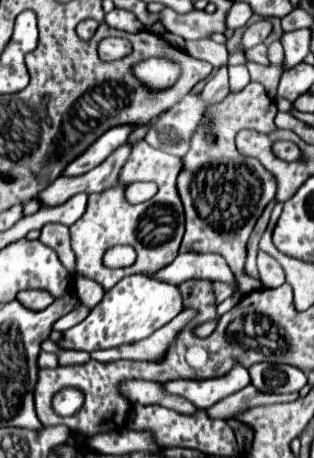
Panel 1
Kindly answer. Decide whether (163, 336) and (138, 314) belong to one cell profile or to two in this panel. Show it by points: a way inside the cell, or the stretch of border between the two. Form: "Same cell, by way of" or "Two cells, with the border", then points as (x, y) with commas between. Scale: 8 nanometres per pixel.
Two cells, with the border (90, 353), (144, 340), (152, 336), (159, 328), (165, 327), (169, 322), (172, 322), (175, 316), (182, 312), (183, 308)

